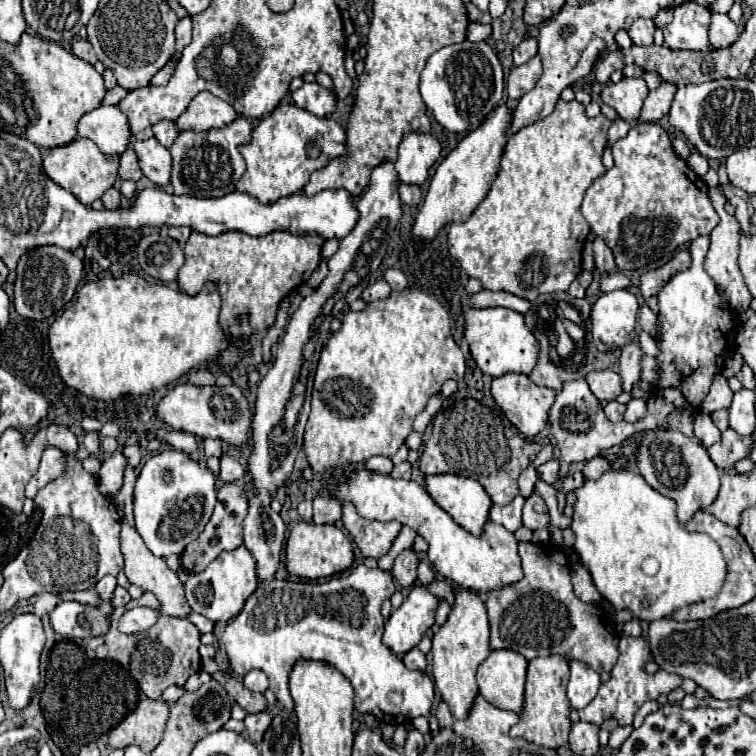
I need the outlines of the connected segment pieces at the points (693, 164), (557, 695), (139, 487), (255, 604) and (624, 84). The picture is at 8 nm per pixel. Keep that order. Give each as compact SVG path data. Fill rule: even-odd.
M691 152L691 156L687 158L687 164L689 168L697 174L697 176L705 176L707 170L709 170L709 164L707 164L707 158L699 152Z
M547 656L547 658L535 658L529 662L527 668L527 684L525 684L525 702L523 710L519 714L519 724L511 728L511 738L523 738L527 742L533 742L543 748L561 748L567 744L567 734L571 728L569 712L571 706L565 696L569 680L569 666L563 656Z
M165 450L155 456L151 456L145 466L139 472L135 492L135 528L139 536L143 538L145 546L159 558L167 558L171 554L181 554L189 542L195 542L203 528L207 526L213 508L217 504L217 486L215 486L215 476L209 468L201 468L199 462L189 458L189 454L181 450Z
M363 564L327 582L261 582L245 602L245 608L227 622L221 646L239 676L245 676L251 668L263 670L269 678L269 688L289 710L295 708L289 692L291 666L311 658L335 666L353 684L355 710L359 714L371 714L393 726L411 724L413 718L431 714L435 688L425 672L407 670L381 642L385 624L381 602L391 598L393 592L391 572Z
M623 78L617 84L607 84L601 90L601 100L617 110L617 114L631 122L639 118L641 106L649 94L649 88L643 78Z

